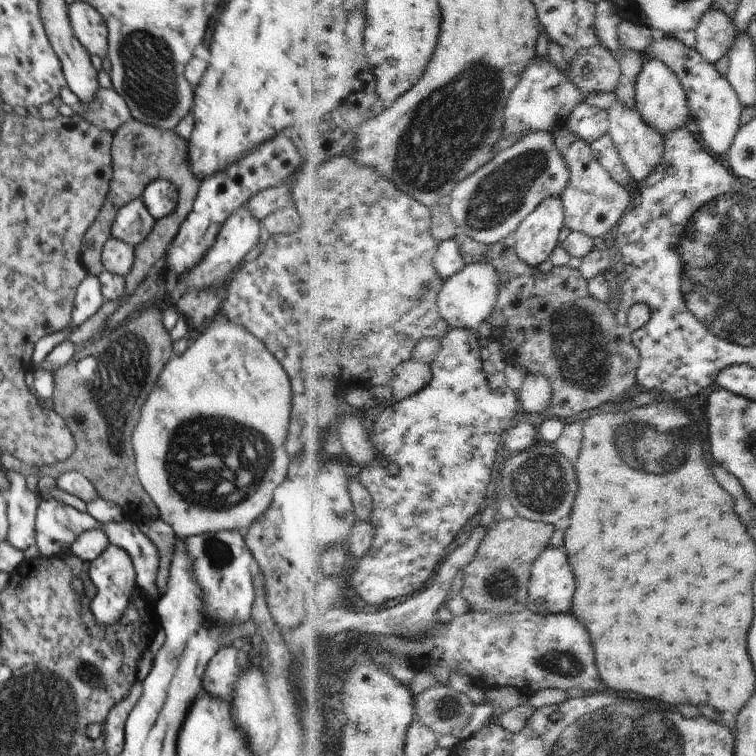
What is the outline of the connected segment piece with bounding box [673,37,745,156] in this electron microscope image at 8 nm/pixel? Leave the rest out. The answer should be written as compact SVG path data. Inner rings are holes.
M682 38L674 39L674 70L684 83L693 118L699 127L702 138L714 154L728 155L729 150L741 132L742 112L744 104L741 101L737 87L730 82L727 75L718 72L716 64L706 60L704 55L695 47L690 47Z

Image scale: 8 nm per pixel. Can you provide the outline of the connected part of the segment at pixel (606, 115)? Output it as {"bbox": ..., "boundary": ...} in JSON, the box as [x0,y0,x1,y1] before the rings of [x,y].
{"bbox":[568,102,611,145],"boundary":[[[588,102],[578,105],[568,122],[568,129],[580,139],[593,145],[609,133],[611,114],[609,109],[602,109]]]}

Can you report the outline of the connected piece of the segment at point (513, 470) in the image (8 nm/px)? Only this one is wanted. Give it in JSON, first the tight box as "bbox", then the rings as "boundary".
{"bbox":[497,441,580,525],"boundary":[[[540,441],[536,446],[515,454],[505,465],[502,475],[503,481],[497,489],[523,517],[554,525],[574,512],[574,502],[580,490],[576,459],[568,460],[552,443]]]}

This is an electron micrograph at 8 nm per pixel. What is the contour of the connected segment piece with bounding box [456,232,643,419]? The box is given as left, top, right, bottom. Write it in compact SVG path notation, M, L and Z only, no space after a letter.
M460 232L460 235L456 238L461 242L462 252L465 255L467 264L483 262L488 264L495 264L498 270L501 272L501 296L499 298L497 309L491 314L489 322L494 326L492 328L492 338L500 342L502 351L504 354L505 362L509 365L521 366L528 373L542 373L548 376L553 382L553 401L550 408L547 410L547 418L551 419L553 416L579 416L586 410L594 410L594 408L600 408L602 404L608 404L608 402L616 402L616 398L624 396L624 394L630 394L630 390L640 383L638 378L638 371L641 369L642 353L638 345L633 341L633 332L627 325L623 325L618 318L616 318L616 312L612 312L610 305L611 300L601 301L598 297L595 297L589 289L591 280L586 278L586 275L580 268L570 268L568 265L563 267L553 267L553 269L547 273L542 272L540 268L532 266L529 262L522 260L517 249L517 233L512 233L508 238L501 240L496 244L486 244L480 242L478 239L472 238L466 233Z

